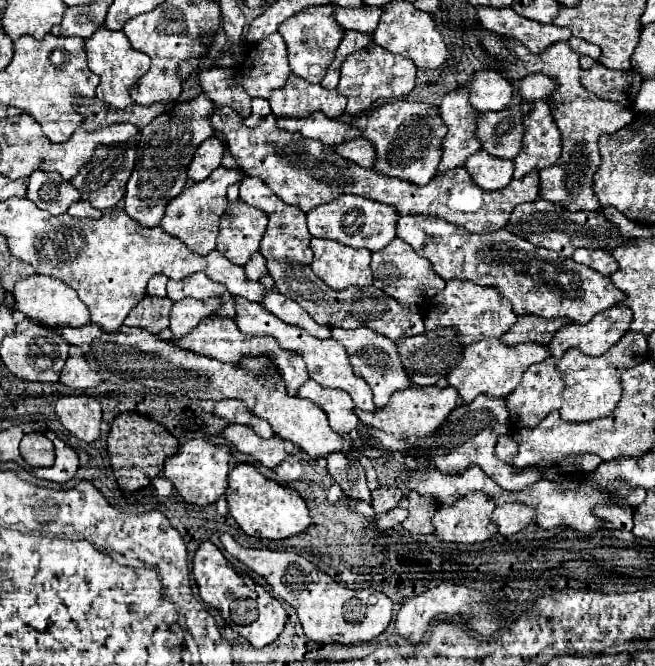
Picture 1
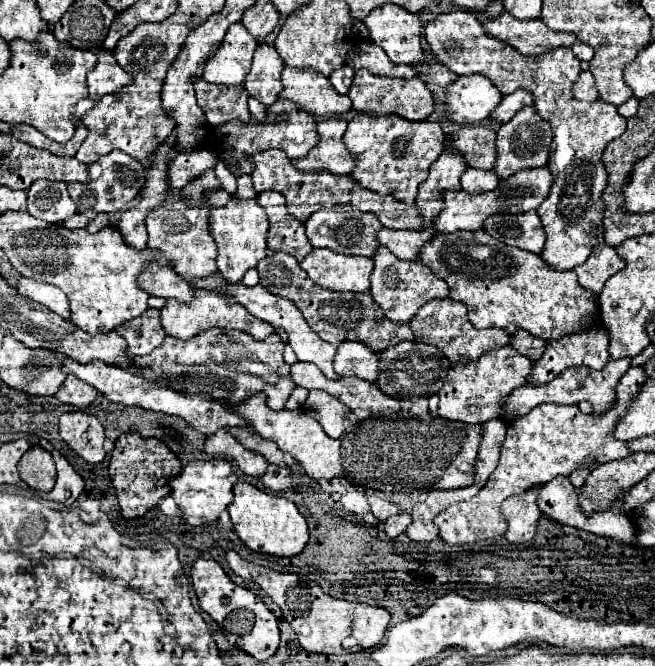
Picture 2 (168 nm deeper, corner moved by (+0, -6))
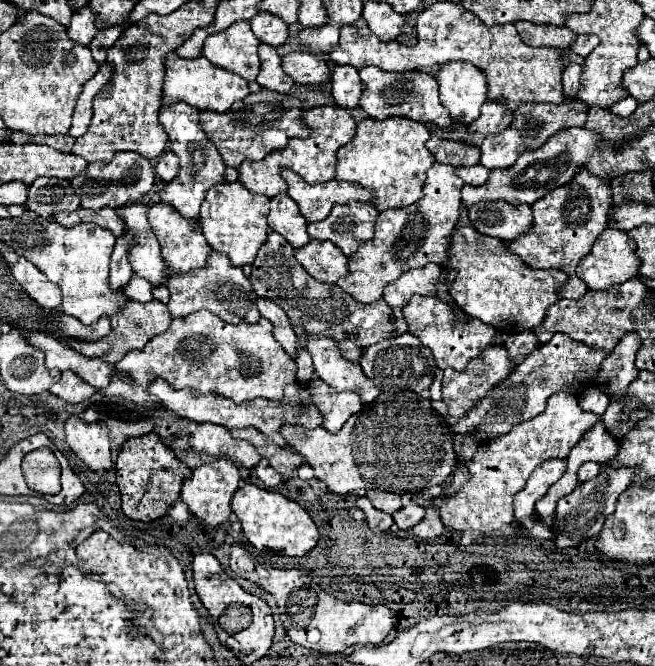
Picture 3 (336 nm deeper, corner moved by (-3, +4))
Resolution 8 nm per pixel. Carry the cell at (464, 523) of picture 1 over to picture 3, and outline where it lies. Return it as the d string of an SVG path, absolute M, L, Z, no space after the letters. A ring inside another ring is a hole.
M559 392L549 398L549 404L541 416L527 420L513 428L513 432L497 438L493 444L483 444L477 448L471 460L465 462L469 480L443 502L437 502L437 510L447 528L465 532L475 530L481 534L491 534L513 522L513 496L523 490L523 484L541 462L549 458L567 458L569 450L581 440L581 434L593 426L597 416L583 412L575 396Z

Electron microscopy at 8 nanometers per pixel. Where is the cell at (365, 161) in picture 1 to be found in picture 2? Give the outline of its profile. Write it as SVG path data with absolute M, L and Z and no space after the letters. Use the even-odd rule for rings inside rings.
M328 118L318 122L320 142L310 150L310 154L302 160L294 160L294 164L302 170L332 170L332 174L350 174L356 168L354 154L342 142L348 122L344 118Z

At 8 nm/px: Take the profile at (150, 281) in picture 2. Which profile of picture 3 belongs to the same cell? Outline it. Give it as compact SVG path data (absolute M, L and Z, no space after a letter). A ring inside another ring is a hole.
M125 204L115 210L123 220L127 234L133 238L129 248L129 262L133 272L141 278L149 280L153 286L159 286L161 280L167 278L165 260L161 260L161 248L147 220L149 206L147 204Z

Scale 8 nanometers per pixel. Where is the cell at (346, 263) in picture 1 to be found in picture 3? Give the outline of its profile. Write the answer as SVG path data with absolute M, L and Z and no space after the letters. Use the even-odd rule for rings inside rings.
M311 240L295 250L295 258L319 282L337 284L347 272L347 256L335 244L329 244L329 240Z

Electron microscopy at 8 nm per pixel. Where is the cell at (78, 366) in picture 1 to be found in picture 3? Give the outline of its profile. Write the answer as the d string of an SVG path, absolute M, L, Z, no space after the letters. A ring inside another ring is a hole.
M63 372L61 380L55 382L49 392L69 404L79 404L87 398L91 398L97 390L93 390L89 384L85 384L83 380L77 380L77 376L73 376L73 372Z

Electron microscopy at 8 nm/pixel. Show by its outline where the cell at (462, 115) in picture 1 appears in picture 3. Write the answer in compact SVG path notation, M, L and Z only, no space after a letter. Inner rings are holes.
M433 164L427 172L427 180L423 184L423 198L417 204L411 204L409 208L399 208L399 210L389 210L389 212L381 212L377 216L377 224L375 224L375 238L361 244L361 248L349 256L349 274L345 278L341 278L337 282L337 286L341 286L349 296L353 296L357 302L361 304L373 304L377 300L383 298L383 288L397 280L397 276L401 276L407 270L413 268L423 268L429 262L445 266L449 256L449 246L451 246L451 236L453 236L453 228L457 226L459 220L459 208L461 208L461 188L463 188L463 180L457 176L457 168L449 168L449 164Z

